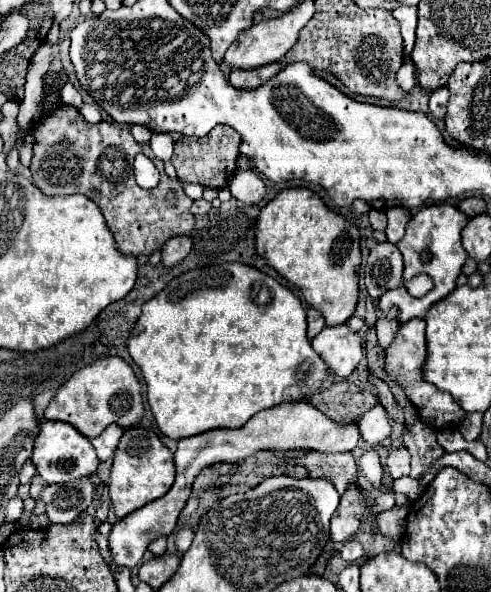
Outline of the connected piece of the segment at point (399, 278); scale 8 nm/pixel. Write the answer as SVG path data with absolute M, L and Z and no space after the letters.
M385 241L377 243L365 263L365 287L373 299L403 283L403 257L399 249Z

